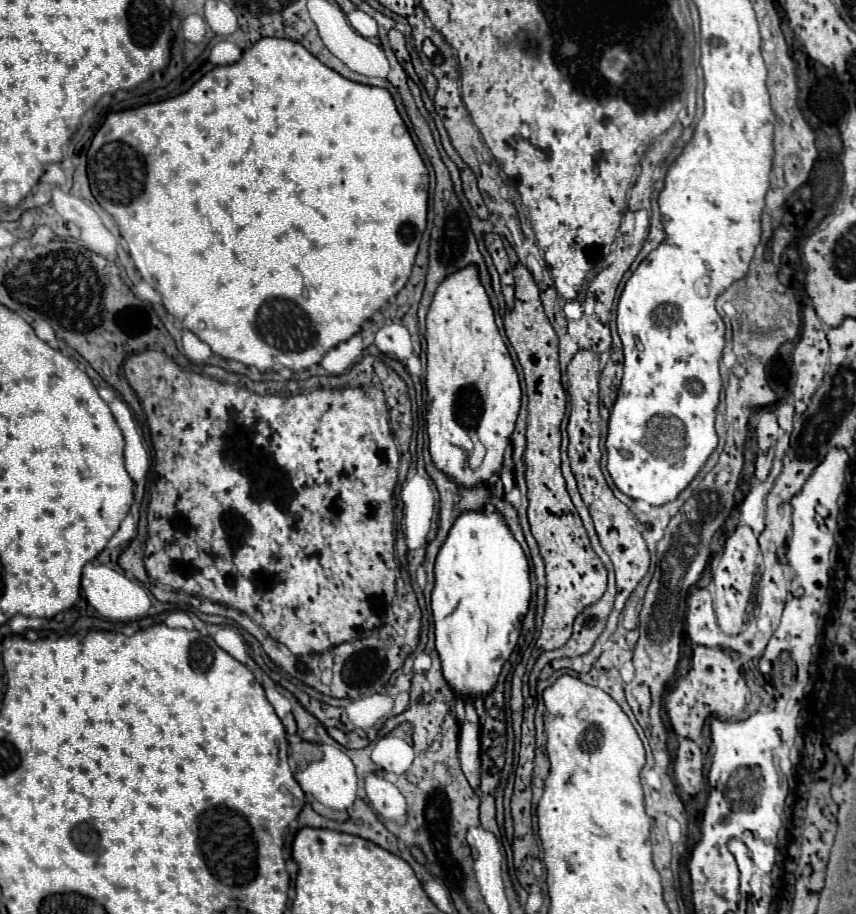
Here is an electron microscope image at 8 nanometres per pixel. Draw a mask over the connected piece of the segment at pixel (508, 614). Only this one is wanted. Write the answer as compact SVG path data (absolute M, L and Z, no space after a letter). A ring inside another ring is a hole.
M466 511L454 521L436 557L431 610L442 673L456 697L464 701L474 697L476 701L494 691L500 669L514 651L522 619L528 613L528 573L528 559L500 513Z

